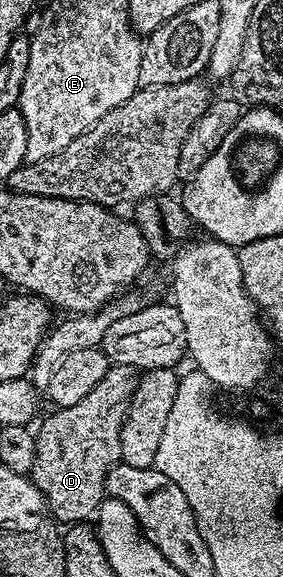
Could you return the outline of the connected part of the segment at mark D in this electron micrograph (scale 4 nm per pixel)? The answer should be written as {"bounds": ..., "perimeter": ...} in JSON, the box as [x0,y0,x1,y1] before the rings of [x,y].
{"bounds":[28,365,139,525],"perimeter":[[[112,365],[92,388],[92,393],[87,393],[77,405],[51,410],[51,415],[36,427],[36,453],[34,464],[28,469],[28,478],[40,489],[48,511],[62,525],[89,520],[101,505],[106,495],[108,473],[122,458],[120,429],[139,378],[139,368]]]}

